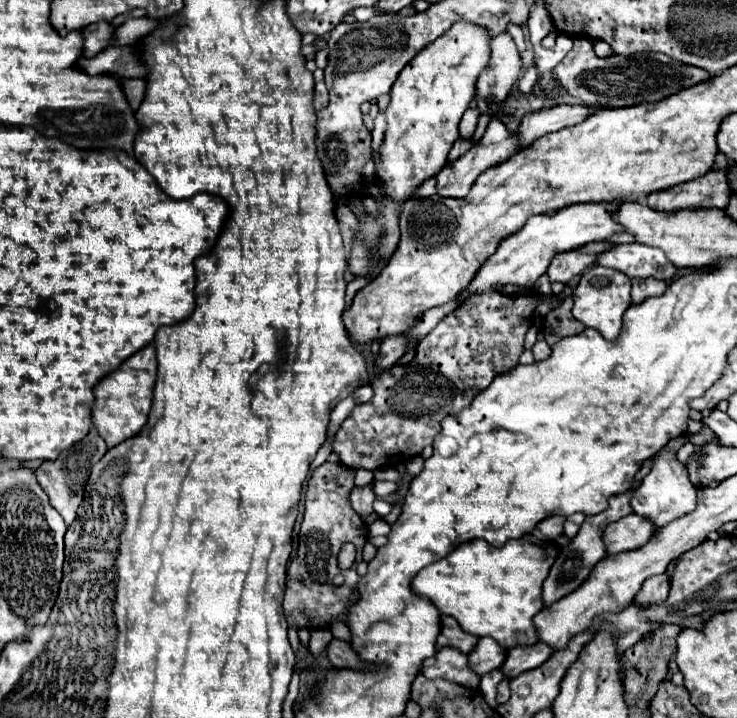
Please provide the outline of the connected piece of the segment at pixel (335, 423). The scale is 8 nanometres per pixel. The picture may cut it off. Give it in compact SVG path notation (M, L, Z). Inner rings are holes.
M349 395L349 397L345 397L345 399L331 411L331 423L329 423L329 429L327 429L327 433L329 433L331 437L335 435L337 427L341 425L341 421L353 411L353 407L355 407L355 401L353 401L353 395Z

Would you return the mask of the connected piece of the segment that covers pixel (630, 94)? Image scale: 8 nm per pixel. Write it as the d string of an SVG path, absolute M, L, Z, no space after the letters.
M577 37L573 49L565 55L565 59L551 69L551 77L557 85L561 85L567 95L581 99L585 107L631 107L639 103L657 103L681 89L699 85L713 75L693 67L679 63L663 53L635 53L635 55L611 55L601 59L593 53L593 43L585 37Z

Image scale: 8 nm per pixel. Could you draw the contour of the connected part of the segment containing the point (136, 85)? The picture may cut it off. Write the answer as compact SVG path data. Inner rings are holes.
M121 79L123 91L127 95L127 101L131 103L131 107L139 109L143 97L145 97L145 79Z

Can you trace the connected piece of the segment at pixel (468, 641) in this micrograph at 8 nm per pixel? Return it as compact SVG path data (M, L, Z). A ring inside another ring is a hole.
M441 615L439 647L457 647L461 653L469 653L475 643L477 643L477 637L463 633L461 627L459 627L459 623L455 623L453 617Z

